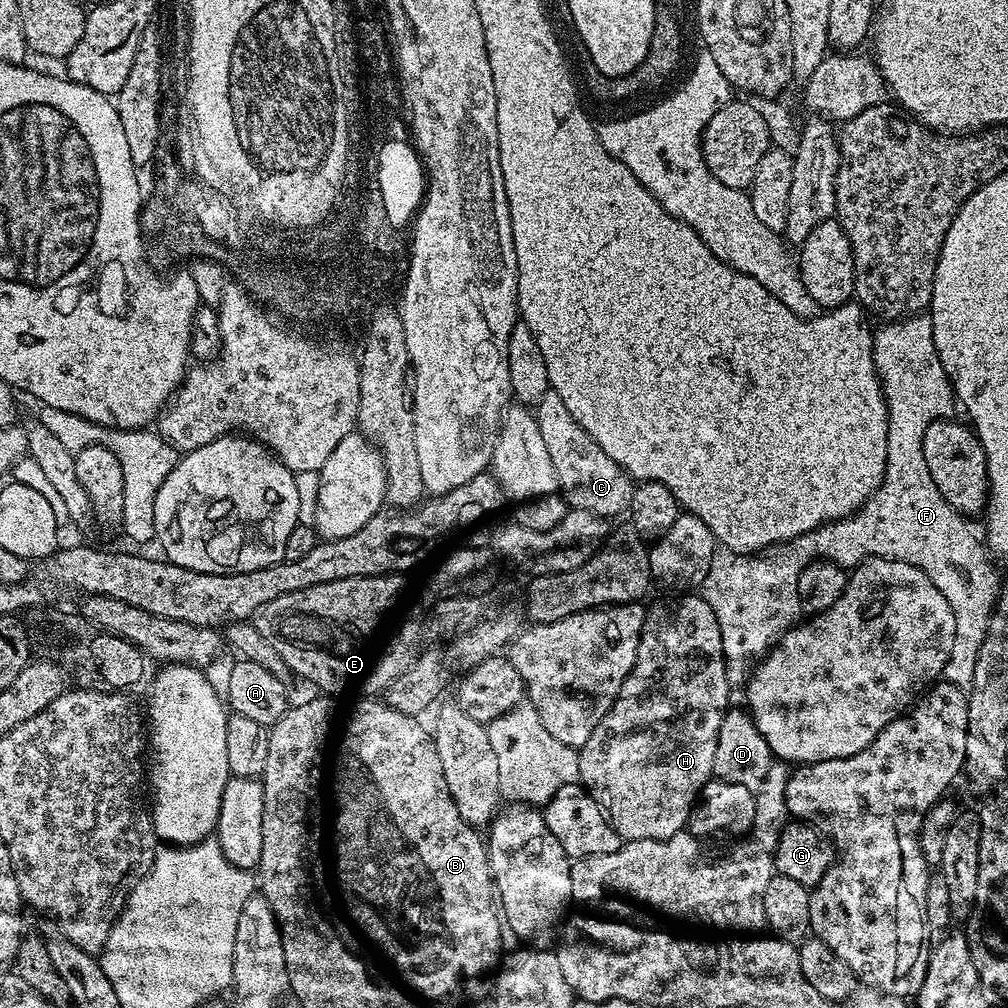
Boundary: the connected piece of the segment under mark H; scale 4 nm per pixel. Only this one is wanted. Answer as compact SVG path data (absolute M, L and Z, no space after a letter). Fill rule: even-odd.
M668 594L665 600L656 600L647 605L644 614L644 629L638 642L638 654L626 682L622 682L622 690L610 706L606 718L598 722L594 734L586 746L578 749L578 770L580 771L579 783L587 788L588 793L598 802L598 806L608 815L608 821L618 830L618 834L625 842L629 840L665 840L674 834L685 831L688 819L692 817L692 807L700 798L700 791L707 786L708 781L713 779L714 749L718 747L718 730L722 726L724 713L730 707L728 691L730 685L726 678L726 662L724 661L724 650L722 648L722 630L718 626L718 618L714 610L710 610L710 602L706 602L700 594Z

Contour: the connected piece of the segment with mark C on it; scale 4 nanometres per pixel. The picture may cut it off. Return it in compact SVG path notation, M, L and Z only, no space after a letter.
M549 391L541 398L540 403L535 405L536 421L538 422L538 430L542 430L542 442L546 442L546 450L550 454L550 462L554 462L554 470L558 474L562 488L562 495L573 509L581 512L592 512L596 516L605 518L613 518L619 512L627 513L632 507L632 490L634 481L624 468L610 458L610 454L606 454L598 447L590 438L590 434L586 434L586 430L582 430L582 426L578 424L570 414L570 410L566 408L566 402L558 396L554 391Z

